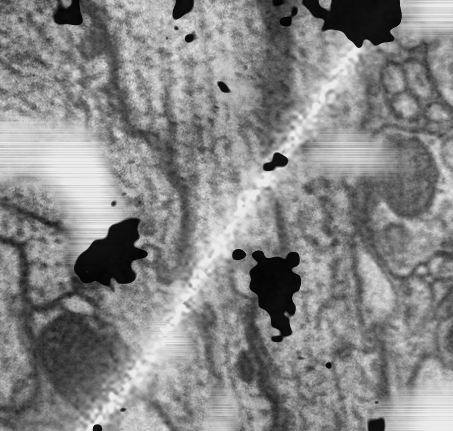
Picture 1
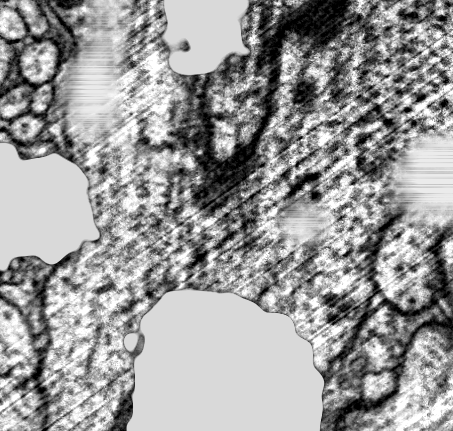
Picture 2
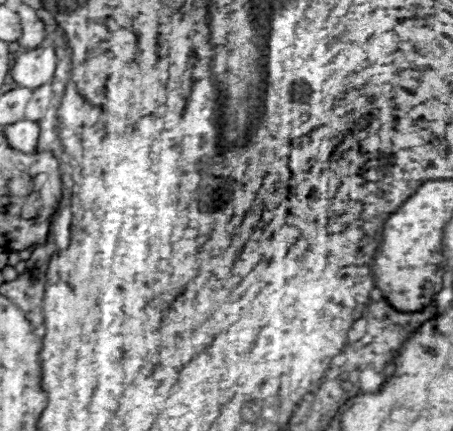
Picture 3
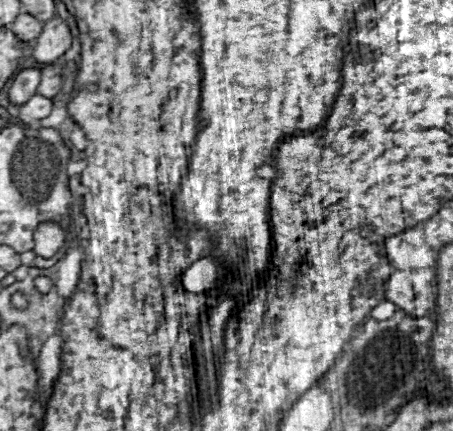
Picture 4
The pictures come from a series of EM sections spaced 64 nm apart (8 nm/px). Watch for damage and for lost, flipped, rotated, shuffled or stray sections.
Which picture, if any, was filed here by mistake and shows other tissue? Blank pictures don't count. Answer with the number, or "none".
none

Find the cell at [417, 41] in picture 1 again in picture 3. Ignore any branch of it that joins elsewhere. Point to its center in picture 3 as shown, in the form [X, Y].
[6, 25]

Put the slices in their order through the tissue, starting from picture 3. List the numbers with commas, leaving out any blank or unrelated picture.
3, 2, 4, 1

